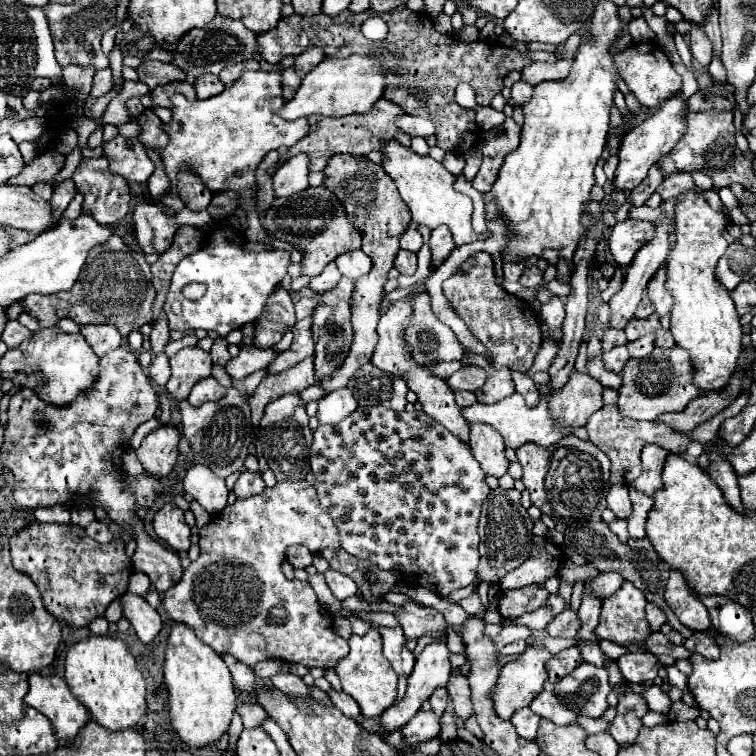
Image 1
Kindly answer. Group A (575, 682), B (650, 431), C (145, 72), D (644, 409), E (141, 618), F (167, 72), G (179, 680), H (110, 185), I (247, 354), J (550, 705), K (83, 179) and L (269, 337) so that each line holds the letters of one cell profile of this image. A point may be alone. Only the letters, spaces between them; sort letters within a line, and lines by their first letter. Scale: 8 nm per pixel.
A
B
C F
D
E
G
H K
I
J
L

